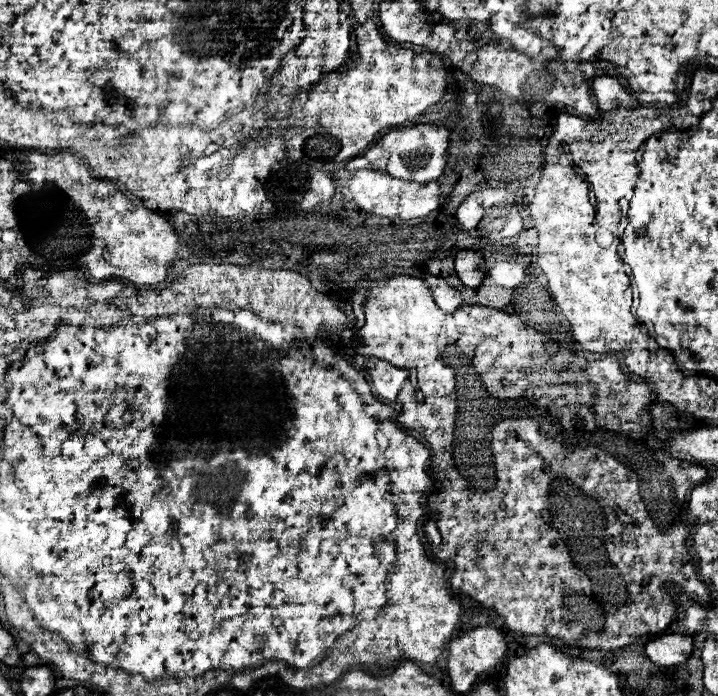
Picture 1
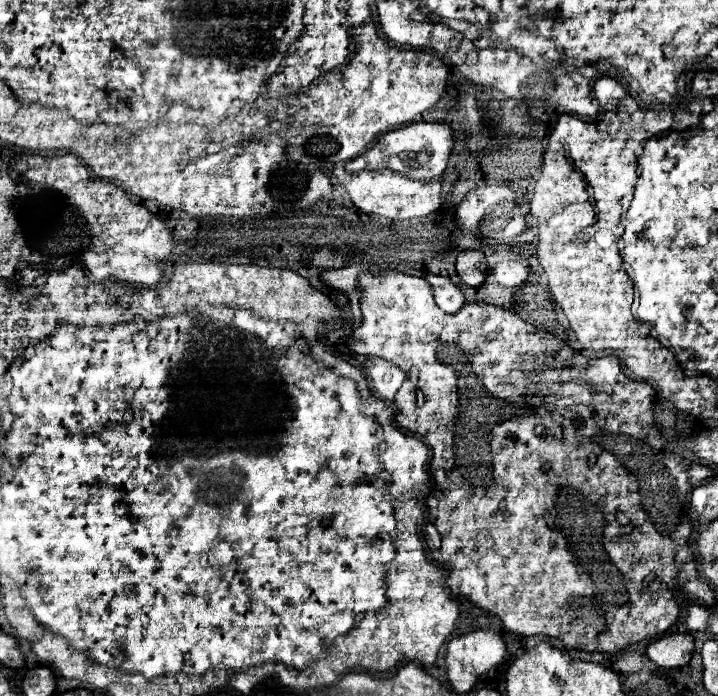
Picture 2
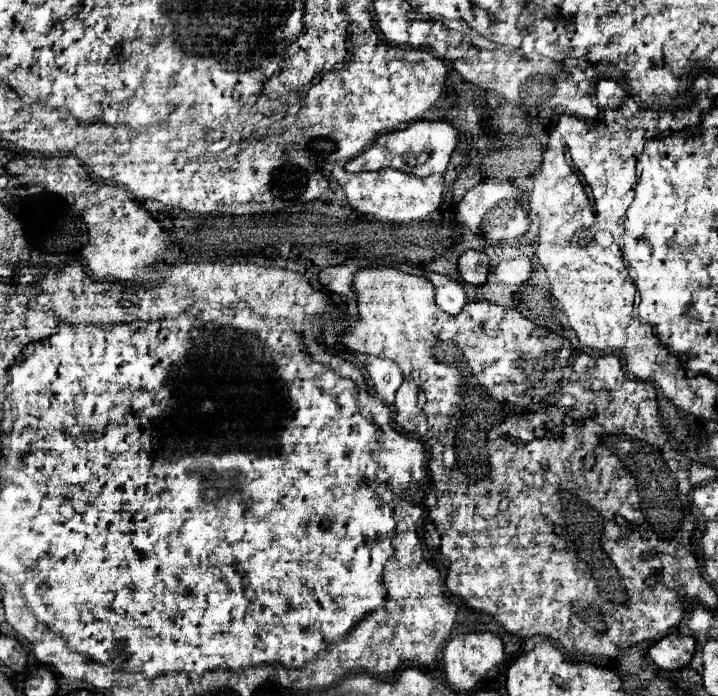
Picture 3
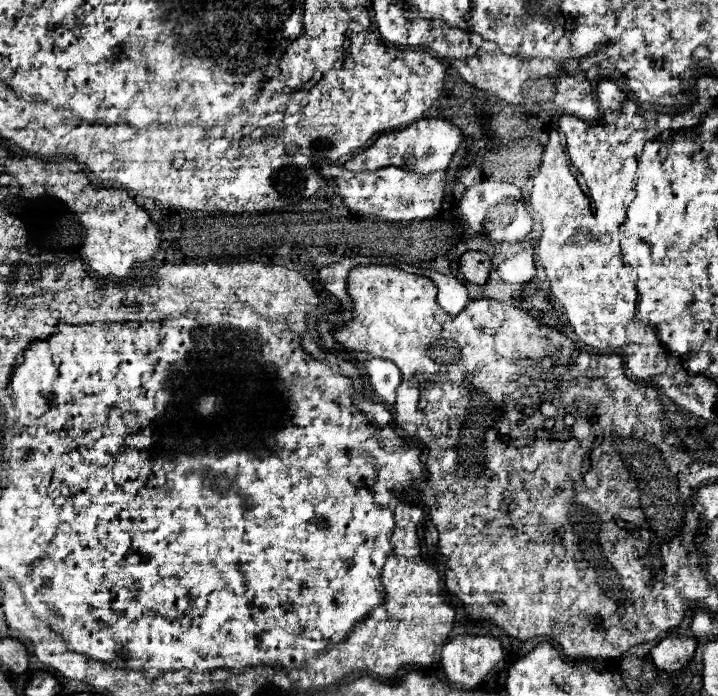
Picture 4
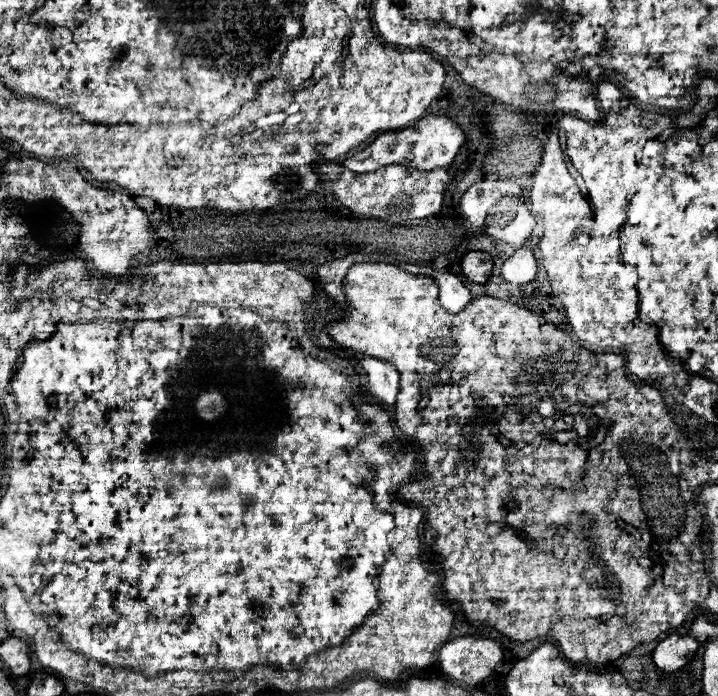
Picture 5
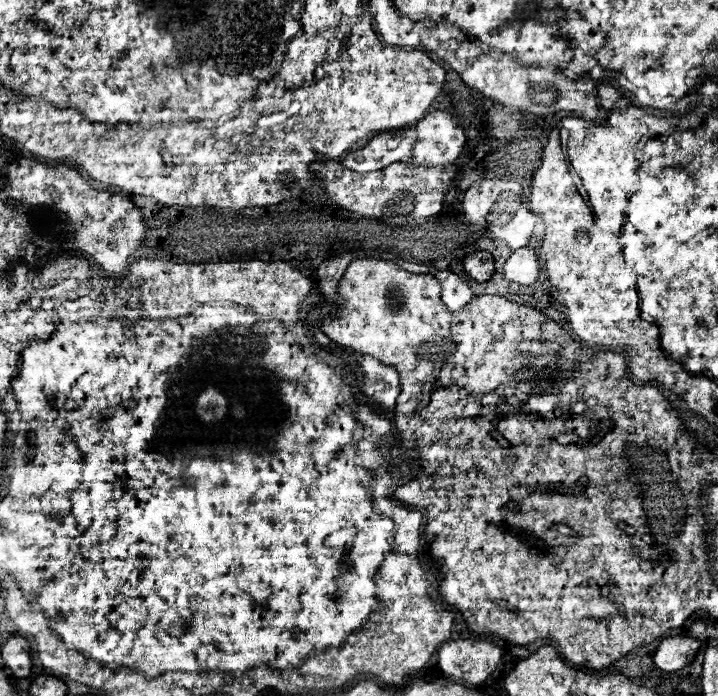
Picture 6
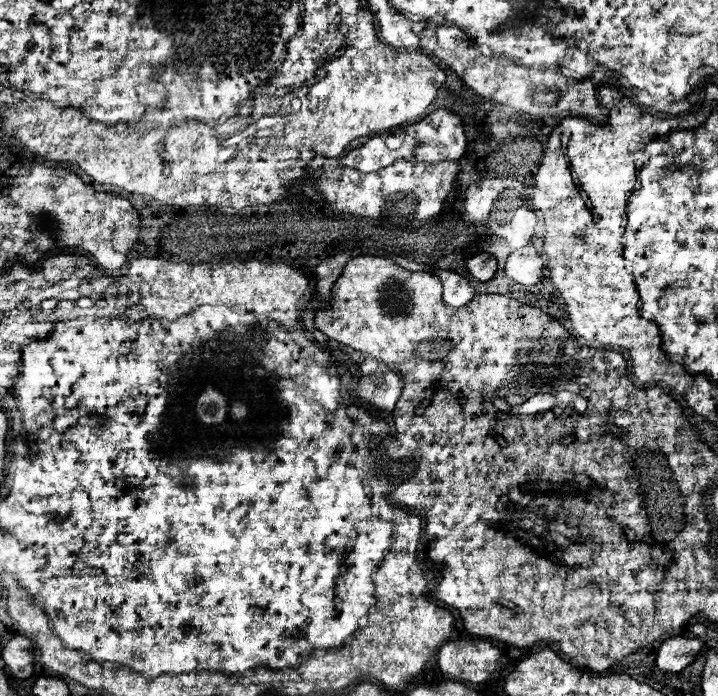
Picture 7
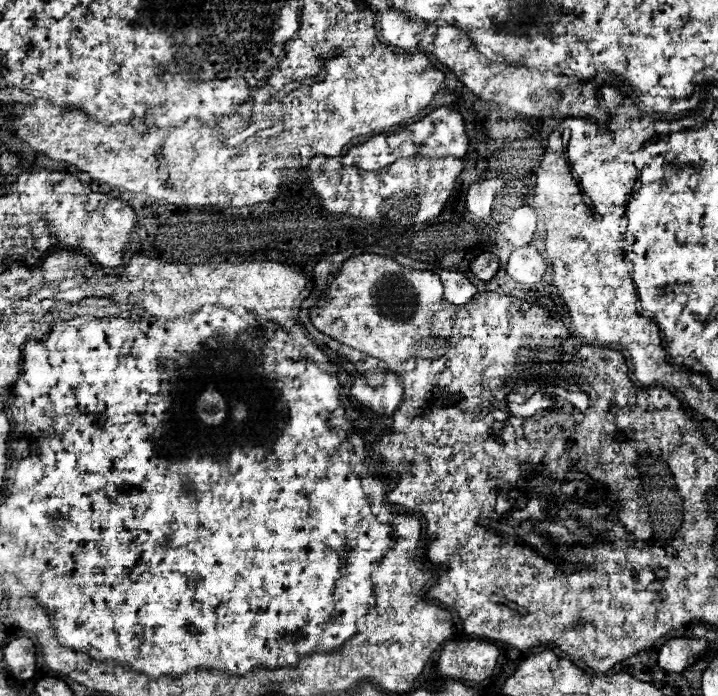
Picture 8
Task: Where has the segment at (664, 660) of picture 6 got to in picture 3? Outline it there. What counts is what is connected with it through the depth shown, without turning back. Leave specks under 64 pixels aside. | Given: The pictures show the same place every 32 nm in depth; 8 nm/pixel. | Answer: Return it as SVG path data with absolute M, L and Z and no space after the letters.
M666 636L654 646L648 648L650 658L664 670L676 670L686 666L694 654L694 638L692 636Z

